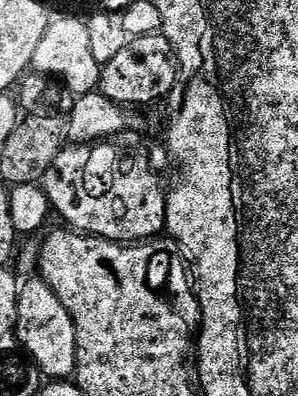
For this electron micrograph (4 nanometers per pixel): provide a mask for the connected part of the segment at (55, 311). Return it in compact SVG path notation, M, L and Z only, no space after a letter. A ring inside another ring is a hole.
M41 279L22 282L19 290L19 306L17 307L17 331L19 345L24 349L26 356L34 361L44 378L67 379L74 374L77 363L77 335L75 324L65 311L61 299L53 295L53 291Z

